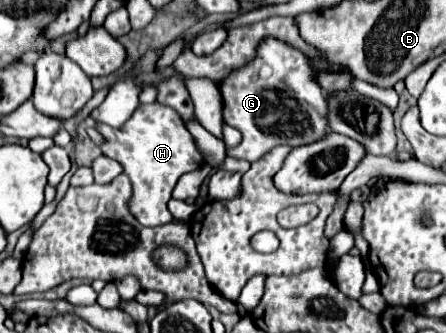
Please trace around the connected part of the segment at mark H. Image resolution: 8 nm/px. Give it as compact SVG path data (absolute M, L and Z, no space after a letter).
M159 103L139 105L121 129L113 129L109 125L97 125L97 129L107 139L107 143L101 145L101 151L107 157L119 161L123 165L123 173L133 183L131 211L137 221L145 227L173 221L173 215L167 209L167 201L171 199L175 183L183 173L195 171L203 165L203 157L177 111Z

